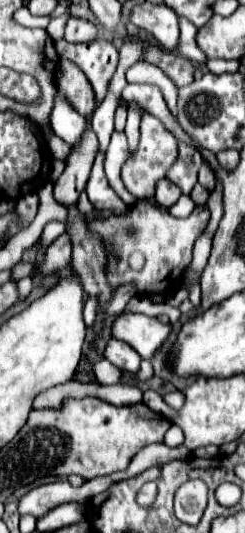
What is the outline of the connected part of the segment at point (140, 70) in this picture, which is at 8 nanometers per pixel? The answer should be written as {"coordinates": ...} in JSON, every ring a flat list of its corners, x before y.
{"coordinates":[[139,61,127,69,127,81,129,83,135,83,135,81,137,83,155,83,163,91,165,103,167,103,171,115,173,117,177,115,177,109,175,109,177,107,177,87,159,67,151,65,147,61,143,61,143,63]]}

